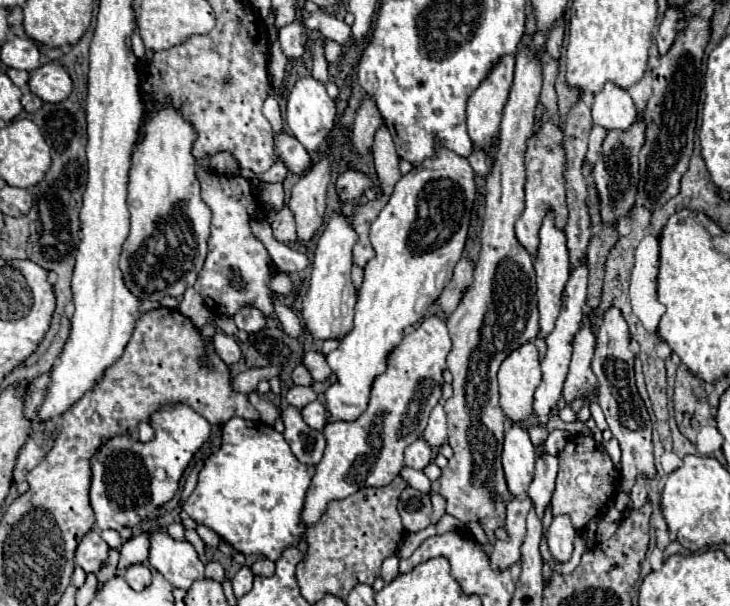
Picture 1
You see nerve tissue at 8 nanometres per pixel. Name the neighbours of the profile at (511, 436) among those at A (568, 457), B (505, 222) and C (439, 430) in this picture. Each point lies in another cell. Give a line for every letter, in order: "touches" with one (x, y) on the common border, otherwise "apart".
A: apart
B: touches (502, 464)
C: apart

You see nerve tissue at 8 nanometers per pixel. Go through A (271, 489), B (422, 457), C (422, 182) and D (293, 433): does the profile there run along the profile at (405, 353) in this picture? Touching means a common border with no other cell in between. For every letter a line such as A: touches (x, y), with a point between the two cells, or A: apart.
A: touches (305, 498)
B: touches (407, 446)
C: touches (370, 386)
D: touches (324, 449)

